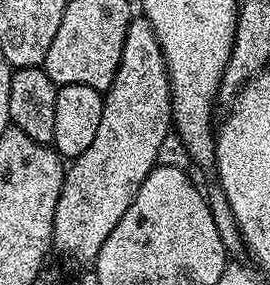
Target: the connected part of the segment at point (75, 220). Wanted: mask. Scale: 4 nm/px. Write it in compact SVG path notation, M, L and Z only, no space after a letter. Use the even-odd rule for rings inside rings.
M143 16L133 17L130 28L126 32L126 44L122 44L122 60L118 64L118 72L110 84L110 88L103 91L103 96L104 107L102 108L102 121L98 124L98 132L94 135L90 148L86 148L86 152L82 152L82 156L71 159L70 165L67 167L64 183L62 184L62 192L58 196L58 208L54 208L54 228L52 229L52 245L55 253L65 254L68 258L77 258L80 262L88 263L96 259L102 244L106 244L106 236L110 236L110 232L114 232L114 224L118 224L118 220L122 220L126 208L130 208L134 196L138 196L138 188L142 188L142 180L146 180L148 173L161 161L160 149L163 148L168 134L170 138L170 131L173 129L172 89L168 83L168 66L164 63L164 53L158 44L154 28L148 23L147 18Z

